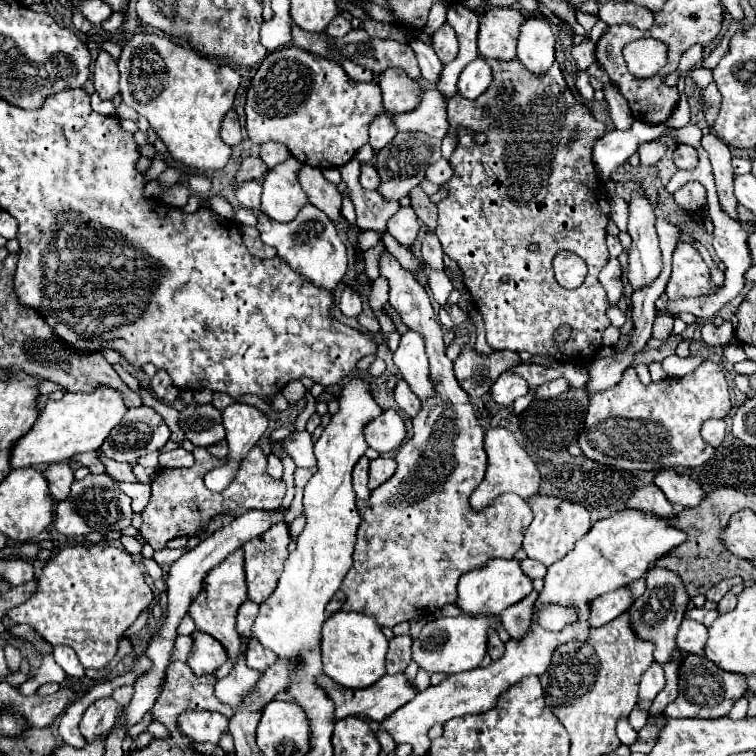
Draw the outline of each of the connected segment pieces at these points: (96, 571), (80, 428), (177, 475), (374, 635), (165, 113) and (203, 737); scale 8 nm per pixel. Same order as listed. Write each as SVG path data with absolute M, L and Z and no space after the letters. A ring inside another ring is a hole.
M100 544L68 546L42 568L34 596L10 610L8 618L32 626L52 646L70 646L84 668L100 670L116 656L120 638L152 600L142 568L126 550Z
M98 388L94 394L70 394L66 392L62 400L48 400L44 410L40 412L36 424L24 434L10 452L10 466L24 468L36 464L54 464L66 462L76 454L84 454L90 450L100 450L102 442L110 434L110 430L122 420L126 414L126 406L122 396L112 388Z
M254 446L246 458L242 458L240 462L237 474L228 488L222 492L212 492L212 490L206 490L202 478L208 470L220 466L222 460L214 458L206 448L196 448L196 464L190 466L190 468L160 468L156 478L152 480L152 496L150 496L150 502L146 506L146 510L142 512L142 528L140 528L140 534L148 540L148 544L154 548L154 550L162 550L166 548L166 542L172 540L172 538L178 538L178 536L200 536L204 532L204 528L208 526L208 522L218 516L218 514L230 514L230 516L238 516L238 514L244 514L248 512L250 508L260 508L260 510L274 510L282 504L282 498L284 498L284 492L286 492L286 486L282 480L274 480L272 476L266 474L266 456L262 452L260 446Z
M336 612L322 626L322 664L324 674L344 688L368 688L384 674L388 640L374 618L354 612Z
M138 32L124 46L118 60L120 68L120 94L124 104L132 106L138 114L146 116L150 126L168 146L174 160L192 166L196 170L214 172L226 166L230 158L230 146L222 142L220 128L226 112L232 108L236 90L240 86L240 74L230 64L218 64L198 52L172 42L168 36Z
M188 710L178 716L178 730L194 742L212 742L218 744L222 732L228 728L228 718L220 712L200 712Z

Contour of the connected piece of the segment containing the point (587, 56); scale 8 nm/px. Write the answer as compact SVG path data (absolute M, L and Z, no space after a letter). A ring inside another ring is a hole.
M585 38L579 45L575 45L572 48L571 54L578 71L586 70L596 61L595 48L596 43L588 38Z

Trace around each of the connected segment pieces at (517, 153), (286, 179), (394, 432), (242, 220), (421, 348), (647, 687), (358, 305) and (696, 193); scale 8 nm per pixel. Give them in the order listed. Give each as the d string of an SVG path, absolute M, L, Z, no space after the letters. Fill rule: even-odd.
M518 58L508 62L486 60L486 64L492 68L494 80L480 98L466 100L454 96L448 100L448 122L458 122L458 126L466 126L466 130L482 130L488 142L478 146L468 132L458 134L458 146L450 158L454 176L446 182L450 190L448 198L438 204L436 234L444 254L462 268L464 286L484 318L486 342L494 350L550 354L560 362L588 366L602 348L602 332L610 324L606 318L608 296L598 282L600 270L610 260L606 248L610 202L604 182L592 164L592 146L596 138L604 134L606 126L596 120L584 104L576 102L558 62L554 62L546 74L530 74ZM558 250L570 250L586 260L588 276L580 288L568 290L554 280L552 258ZM560 326L572 328L566 342L558 342L554 336Z
M290 156L286 162L276 164L272 170L268 170L262 184L264 190L262 190L260 212L278 222L290 222L296 218L298 210L308 202L298 182L300 168L302 162Z
M384 410L376 420L366 426L364 436L370 448L384 454L402 446L402 442L406 440L406 426L394 410Z
M238 208L234 212L234 220L240 224L240 226L254 226L256 224L256 214L248 208Z
M408 330L400 338L400 346L394 352L394 364L400 368L404 380L418 394L420 400L432 396L432 384L428 380L428 358L422 334Z
M652 662L650 668L640 678L640 700L654 700L662 688L664 688L664 670L658 662Z
M346 288L342 294L340 294L340 302L338 302L338 308L344 316L348 318L358 318L358 314L362 312L362 298L358 296L358 292L354 292L352 288Z
M698 182L686 184L674 192L674 200L684 216L690 220L704 220L708 218L708 202L706 202L706 188Z

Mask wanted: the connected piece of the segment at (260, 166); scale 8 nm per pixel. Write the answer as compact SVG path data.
M250 156L242 162L242 166L238 170L238 176L236 176L236 182L234 182L234 188L240 186L246 180L260 180L264 174L266 174L266 164L260 158Z

